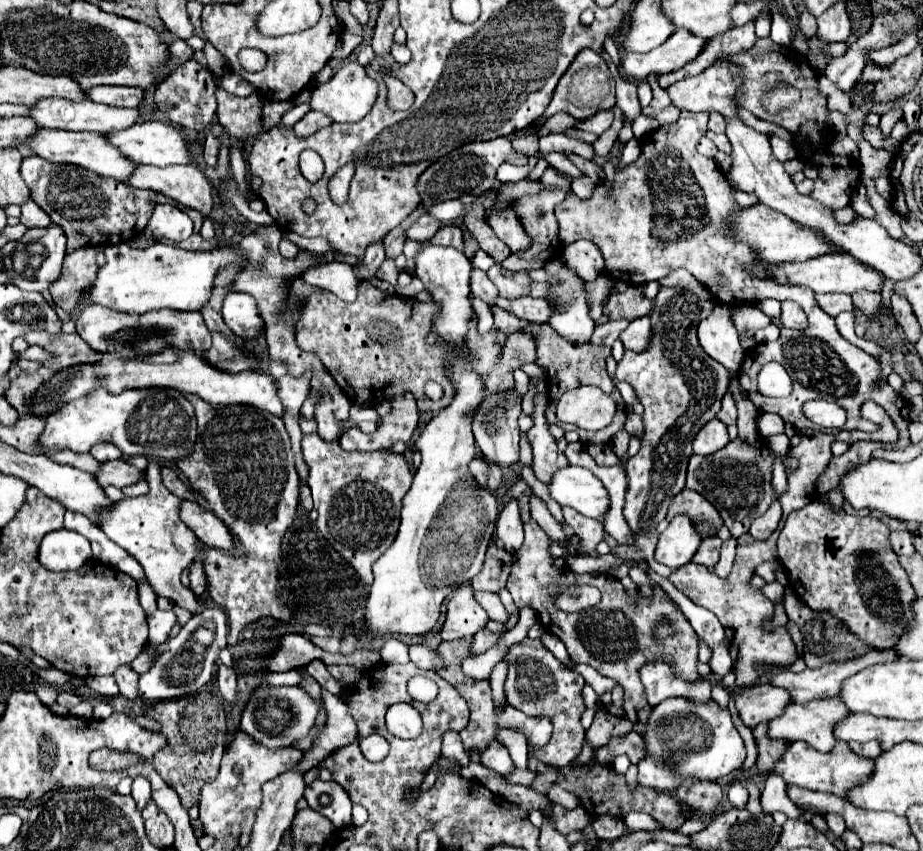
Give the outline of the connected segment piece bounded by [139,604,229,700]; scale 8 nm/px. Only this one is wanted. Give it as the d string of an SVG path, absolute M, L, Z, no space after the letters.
M217 604L203 608L175 638L163 644L163 658L159 658L149 672L139 676L139 696L145 700L171 700L201 690L213 676L215 658L227 646L227 632L227 612Z

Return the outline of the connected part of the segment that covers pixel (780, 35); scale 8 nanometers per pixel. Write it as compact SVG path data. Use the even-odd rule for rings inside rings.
M773 14L769 38L773 42L777 42L779 46L789 46L791 44L791 40L793 40L793 26L791 26L789 18L785 18L785 14Z

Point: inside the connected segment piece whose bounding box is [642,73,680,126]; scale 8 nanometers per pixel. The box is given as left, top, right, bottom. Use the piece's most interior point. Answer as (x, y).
(661, 108)

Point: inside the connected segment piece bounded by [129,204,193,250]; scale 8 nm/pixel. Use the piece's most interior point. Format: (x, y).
(168, 221)

